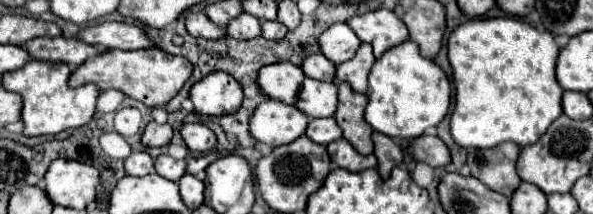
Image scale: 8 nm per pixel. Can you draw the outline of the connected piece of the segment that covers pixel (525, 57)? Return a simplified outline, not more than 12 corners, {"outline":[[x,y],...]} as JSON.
{"outline":[[512,18],[448,38],[450,134],[528,146],[562,114],[556,42]]}

